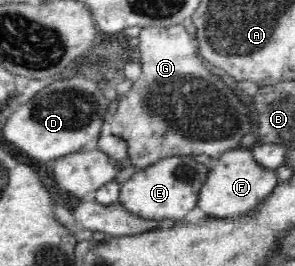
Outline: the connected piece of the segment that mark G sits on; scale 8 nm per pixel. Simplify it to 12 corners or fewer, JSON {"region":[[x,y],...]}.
{"region":[[181,23],[141,28],[111,135],[140,170],[240,147],[249,110]]}

